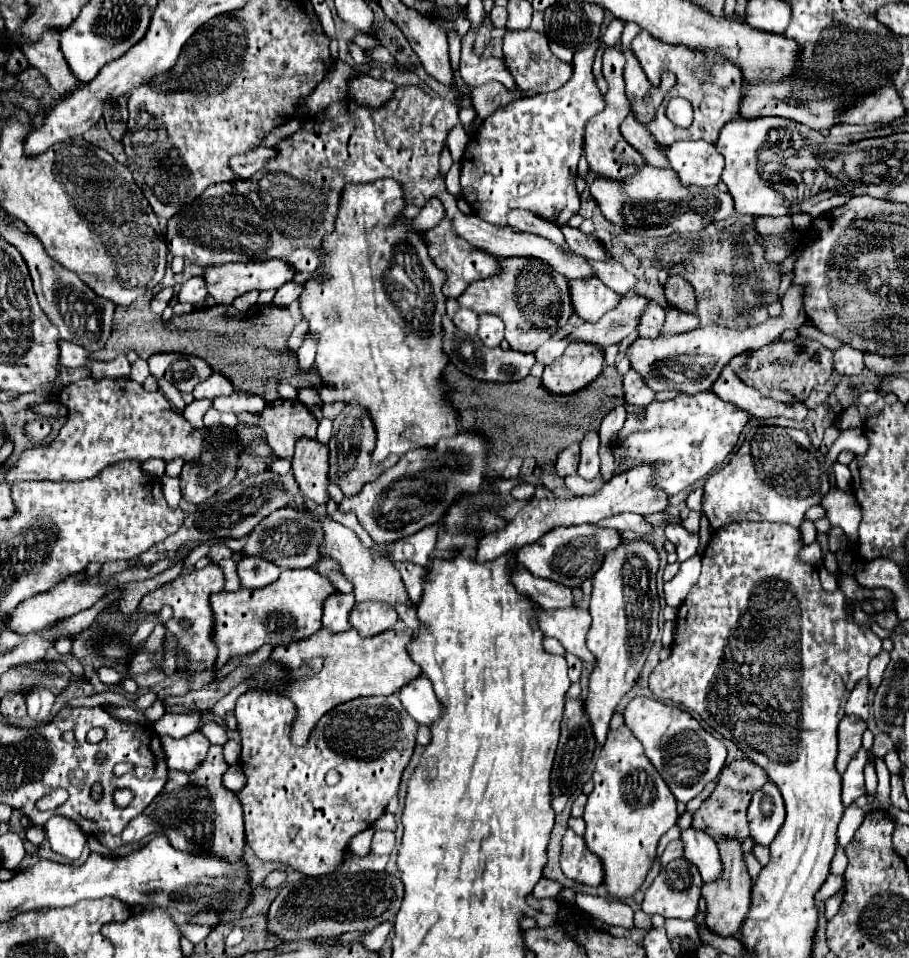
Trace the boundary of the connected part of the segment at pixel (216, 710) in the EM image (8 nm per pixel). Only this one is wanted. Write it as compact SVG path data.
M240 683L238 687L234 687L234 689L232 689L228 695L224 695L224 697L222 697L222 699L220 699L220 701L218 701L214 707L212 707L212 713L222 717L226 711L232 711L232 709L234 709L236 699L238 699L238 697L240 697L240 695L242 695L246 689L248 689L248 685L246 685L246 683Z

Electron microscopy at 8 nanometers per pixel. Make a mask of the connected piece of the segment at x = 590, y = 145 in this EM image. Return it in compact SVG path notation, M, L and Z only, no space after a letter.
M606 47L604 49L604 55L602 55L602 75L608 83L608 93L604 95L604 111L600 111L596 117L592 117L586 125L586 137L584 137L584 151L586 151L586 159L588 159L588 165L600 173L600 175L606 175L606 177L612 177L612 179L618 179L622 181L624 177L632 175L640 165L644 165L644 159L642 155L632 149L624 137L620 135L620 123L624 121L624 117L630 113L630 105L628 105L628 99L626 99L626 93L624 93L624 65L626 65L626 57L624 57L624 51L620 47Z

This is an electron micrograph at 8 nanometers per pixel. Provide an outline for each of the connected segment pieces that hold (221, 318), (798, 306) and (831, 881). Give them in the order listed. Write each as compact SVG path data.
M146 293L130 307L118 307L114 311L114 325L108 345L92 355L98 361L110 361L128 351L136 351L144 359L154 353L190 353L202 357L202 361L206 361L214 373L222 373L234 385L234 389L242 393L264 395L270 377L276 377L278 383L290 383L296 389L320 389L322 379L318 371L314 367L300 371L296 351L292 351L284 341L290 337L292 327L294 321L288 311L276 305L256 305L252 311L240 313L232 305L216 304L206 309L194 309L188 314L174 315L166 323L154 319L150 313L150 293Z
M790 287L786 291L786 295L782 297L780 317L768 319L766 323L748 327L744 331L728 329L722 325L706 325L706 327L698 327L698 329L688 331L688 333L672 335L672 337L668 337L668 335L660 335L656 339L638 337L628 347L626 357L630 359L630 367L638 375L644 375L650 381L656 381L658 377L666 379L666 375L670 375L670 379L666 379L666 381L672 381L672 389L678 389L676 379L678 379L678 375L682 375L682 393L696 395L696 393L710 389L710 385L714 383L714 377L718 377L718 373L728 365L728 361L732 357L736 357L738 353L754 351L754 349L760 349L768 343L774 343L780 339L780 335L786 329L798 329L804 323L806 323L806 315L802 309L802 289Z
M828 875L828 879L826 879L826 883L822 885L822 889L816 893L816 901L818 901L818 903L824 903L824 901L830 899L842 885L844 885L844 879L842 879L842 877Z

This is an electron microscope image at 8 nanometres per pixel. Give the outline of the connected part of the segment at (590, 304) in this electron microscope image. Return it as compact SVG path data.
M574 279L574 281L570 281L570 295L574 301L572 303L574 311L584 321L592 321L592 323L598 321L600 317L604 317L622 299L622 295L614 293L598 279Z

